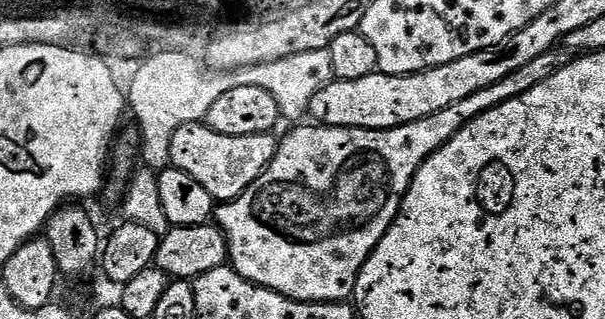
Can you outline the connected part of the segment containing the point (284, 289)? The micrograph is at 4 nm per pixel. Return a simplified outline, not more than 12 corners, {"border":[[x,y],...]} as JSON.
{"border":[[553,48],[401,127],[296,124],[220,204],[231,268],[350,302],[416,171],[573,63]]}

